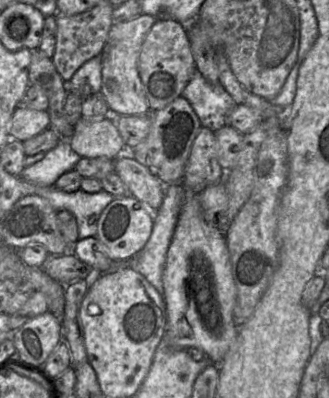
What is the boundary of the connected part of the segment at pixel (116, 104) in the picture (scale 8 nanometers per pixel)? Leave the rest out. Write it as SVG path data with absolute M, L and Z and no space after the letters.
M139 16L111 25L101 56L101 93L110 113L114 116L142 115L150 112L138 71L141 45L147 33L157 20L156 17Z

